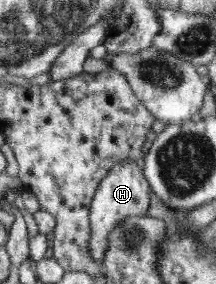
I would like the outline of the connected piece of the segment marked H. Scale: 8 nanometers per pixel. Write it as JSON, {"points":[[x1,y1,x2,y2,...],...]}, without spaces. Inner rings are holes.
{"points":[[136,159,122,161,109,170,93,200,90,212,90,224,92,225,90,250,92,250,92,258,102,266,104,266,106,252,110,248,109,234,117,229,118,225,126,223,130,218,144,216,150,210,148,208,150,206,150,187,151,184]]}

